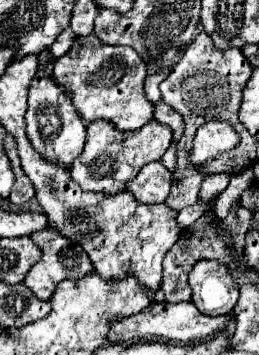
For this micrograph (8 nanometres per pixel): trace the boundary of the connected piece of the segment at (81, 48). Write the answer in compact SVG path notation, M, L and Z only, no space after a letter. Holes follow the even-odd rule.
M95 34L77 36L71 50L55 62L53 70L53 80L71 94L73 106L83 122L109 120L119 130L137 130L153 120L153 106L143 92L145 76L147 66L133 48L101 44ZM97 76L103 76L103 80Z

